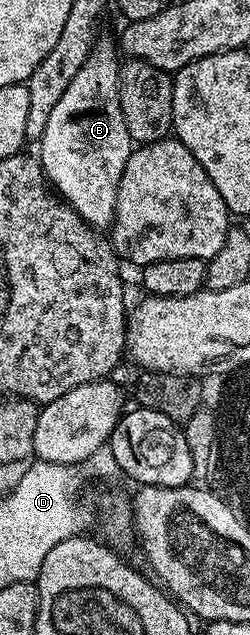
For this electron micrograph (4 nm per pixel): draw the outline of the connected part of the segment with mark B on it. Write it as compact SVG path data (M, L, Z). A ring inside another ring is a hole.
M105 38L98 39L83 66L79 66L79 74L71 78L71 86L67 86L55 110L51 110L39 141L45 179L94 230L105 230L112 225L119 178L123 178L123 166L127 166L127 158L135 147L120 110L117 56L119 48L114 41L112 44Z

